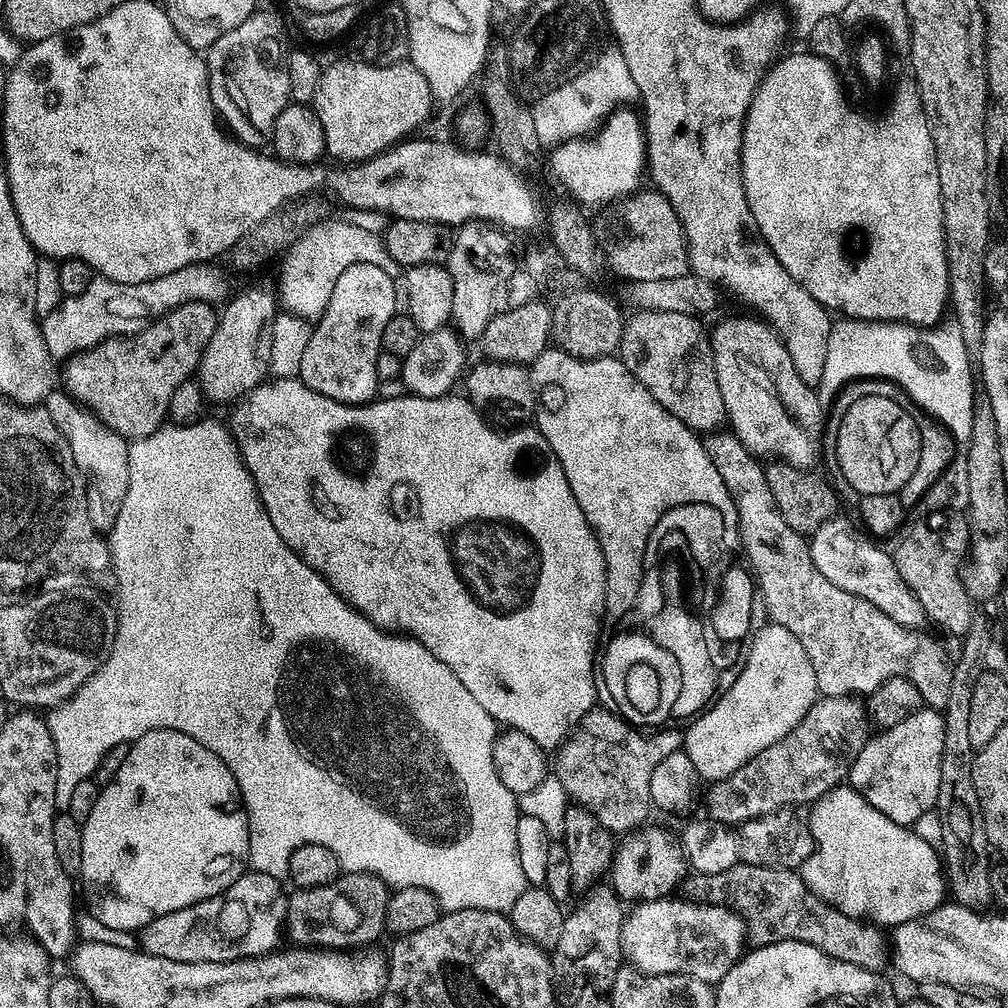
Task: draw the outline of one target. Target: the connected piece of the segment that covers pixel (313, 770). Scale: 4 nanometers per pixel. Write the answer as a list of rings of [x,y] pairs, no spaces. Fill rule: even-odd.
[[[199,420],[193,424],[161,425],[161,428],[155,431],[154,434],[129,443],[127,461],[130,467],[130,481],[127,483],[126,498],[123,499],[118,518],[115,520],[112,531],[108,534],[110,553],[115,565],[119,567],[120,584],[124,584],[124,616],[120,616],[120,640],[116,640],[116,648],[111,655],[112,660],[108,661],[108,668],[104,668],[104,672],[100,672],[100,676],[96,676],[96,680],[88,683],[87,688],[83,690],[77,689],[76,693],[69,696],[64,703],[57,704],[55,708],[47,713],[48,729],[54,738],[54,750],[58,758],[60,780],[68,780],[68,784],[72,784],[72,788],[76,789],[78,782],[82,782],[83,779],[88,777],[95,777],[103,756],[107,754],[111,747],[116,746],[118,743],[137,740],[142,734],[146,734],[155,728],[178,730],[182,734],[202,742],[202,746],[206,746],[214,754],[218,754],[218,758],[222,762],[226,762],[226,766],[234,774],[236,783],[240,787],[240,799],[244,802],[244,810],[248,818],[248,864],[255,871],[270,874],[277,878],[287,877],[290,854],[294,854],[294,850],[298,846],[317,844],[318,846],[326,846],[326,850],[334,850],[334,854],[344,872],[368,872],[371,876],[377,876],[378,879],[383,880],[385,884],[396,890],[421,888],[436,897],[437,904],[440,905],[444,912],[457,912],[467,908],[481,908],[482,910],[494,910],[502,913],[511,910],[514,902],[523,894],[526,887],[522,866],[518,862],[518,842],[516,841],[517,796],[510,790],[506,790],[506,786],[502,786],[502,778],[498,778],[498,770],[494,766],[492,744],[498,735],[496,721],[493,720],[490,714],[486,714],[486,710],[482,710],[482,706],[478,706],[477,700],[470,695],[470,690],[466,690],[466,686],[462,686],[462,682],[458,682],[458,678],[452,673],[450,666],[446,666],[446,662],[434,658],[434,654],[430,654],[430,650],[423,648],[419,642],[411,637],[403,634],[389,634],[373,626],[362,613],[350,607],[301,556],[294,554],[294,550],[290,550],[286,546],[286,542],[282,542],[278,530],[274,530],[274,526],[266,514],[264,503],[260,501],[260,492],[257,490],[251,472],[244,465],[244,459],[240,456],[240,449],[236,447],[231,431],[225,425],[223,428],[218,422],[206,422],[206,420]],[[136,608],[144,608],[144,612],[152,612],[152,616],[148,616],[148,624],[164,624],[164,628],[168,628],[168,636],[172,636],[172,644],[176,644],[176,660],[180,660],[180,664],[184,664],[184,672],[180,672],[180,676],[172,676],[172,684],[160,684],[160,688],[148,688],[148,692],[164,692],[164,688],[172,688],[172,692],[176,692],[176,696],[168,696],[168,700],[196,700],[196,708],[168,708],[168,712],[164,712],[164,716],[172,716],[172,720],[128,720],[128,728],[124,728],[124,716],[128,716],[128,684],[120,684],[120,680],[124,680],[124,632],[128,632],[128,636],[132,636],[132,624],[136,624]]]

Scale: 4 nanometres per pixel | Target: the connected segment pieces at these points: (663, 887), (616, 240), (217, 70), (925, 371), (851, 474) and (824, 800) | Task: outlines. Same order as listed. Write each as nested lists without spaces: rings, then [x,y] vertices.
[[[641,826],[625,835],[619,841],[612,858],[610,886],[621,901],[643,902],[663,900],[671,897],[675,888],[679,889],[689,871],[688,861],[684,859],[684,847],[680,845],[679,835],[664,828]]]
[[[637,190],[622,196],[611,205],[608,217],[594,228],[595,242],[602,253],[603,263],[621,281],[653,278],[678,278],[690,272],[688,263],[688,243],[674,214],[674,206],[658,191]]]
[[[257,10],[246,18],[246,22],[222,34],[218,42],[206,49],[212,107],[227,131],[253,150],[271,145],[274,122],[278,122],[278,114],[282,114],[290,102],[290,77],[286,75],[283,40],[284,28],[279,18],[272,12]]]
[[[840,318],[830,330],[826,367],[818,389],[821,401],[831,402],[841,395],[847,380],[863,376],[881,376],[901,384],[912,395],[917,409],[935,418],[952,433],[957,445],[967,445],[971,438],[972,401],[968,388],[970,365],[962,334],[955,326],[917,326],[894,320],[854,320]]]
[[[865,394],[851,410],[846,410],[844,417],[840,419],[834,448],[836,464],[840,467],[845,482],[860,496],[890,496],[899,492],[906,486],[906,482],[910,482],[920,461],[920,435],[912,412],[888,396]]]
[[[837,786],[829,790],[826,795],[820,797],[811,805],[812,817],[807,817],[806,823],[808,831],[812,833],[812,843],[814,845],[812,853],[808,860],[802,865],[802,875],[806,886],[818,898],[822,898],[822,902],[826,902],[830,906],[834,906],[842,914],[853,916],[855,920],[871,922],[877,926],[895,926],[897,924],[905,924],[911,920],[922,918],[926,914],[930,914],[934,909],[940,907],[946,900],[946,873],[942,867],[942,856],[939,851],[930,842],[926,842],[911,827],[894,822],[890,818],[886,818],[886,814],[882,814],[878,810],[874,810],[874,806],[870,806],[870,802],[866,802],[866,798],[862,798],[850,786]]]

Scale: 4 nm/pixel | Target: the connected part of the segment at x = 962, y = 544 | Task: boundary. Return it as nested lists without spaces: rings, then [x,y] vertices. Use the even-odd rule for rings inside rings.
[[[952,518],[954,520],[950,521],[948,525],[945,526],[941,532],[920,532],[924,530],[916,530],[913,536],[908,536],[904,541],[901,542],[897,548],[894,548],[892,552],[892,561],[898,566],[898,574],[902,574],[902,578],[906,582],[906,586],[910,586],[910,590],[918,598],[918,602],[924,607],[927,619],[929,621],[934,620],[938,625],[946,628],[948,631],[953,632],[956,638],[963,638],[965,634],[970,630],[971,620],[974,615],[974,605],[970,597],[967,596],[967,586],[965,584],[965,577],[962,575],[962,565],[966,560],[966,553],[969,551],[969,535],[968,535],[968,522],[964,518]]]

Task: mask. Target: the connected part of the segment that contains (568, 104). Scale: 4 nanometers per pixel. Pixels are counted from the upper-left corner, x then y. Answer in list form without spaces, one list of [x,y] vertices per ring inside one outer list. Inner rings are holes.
[[[618,50],[601,52],[591,66],[580,71],[584,72],[566,81],[553,96],[542,97],[540,105],[531,109],[538,138],[544,146],[564,144],[567,140],[575,142],[587,137],[597,125],[607,121],[618,106],[631,105],[631,100],[637,99],[636,83],[634,78],[630,78],[630,66],[626,66],[626,58]]]

